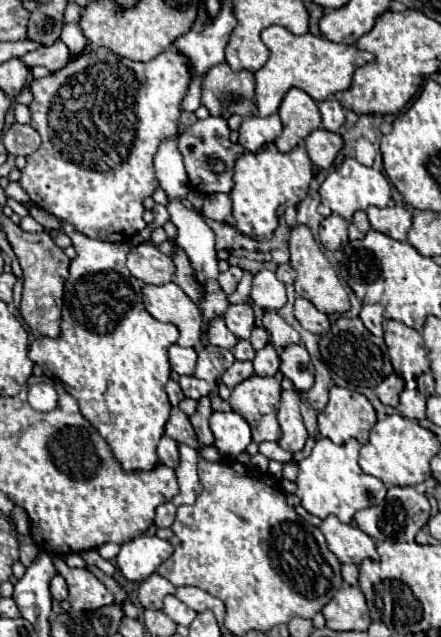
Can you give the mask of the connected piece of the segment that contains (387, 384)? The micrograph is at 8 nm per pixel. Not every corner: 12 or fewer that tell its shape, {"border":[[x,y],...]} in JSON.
{"border":[[392,373],[374,391],[384,405],[396,407],[404,381]]}

